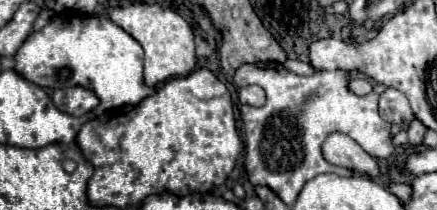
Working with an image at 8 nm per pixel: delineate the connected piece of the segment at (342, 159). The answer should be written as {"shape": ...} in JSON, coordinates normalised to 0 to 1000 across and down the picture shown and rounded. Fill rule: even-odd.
{"shape":[[[755,638],[746,676],[737,686],[737,733],[755,781],[787,790],[842,838],[865,838],[865,781],[860,762],[838,733],[801,648],[792,638]]]}

